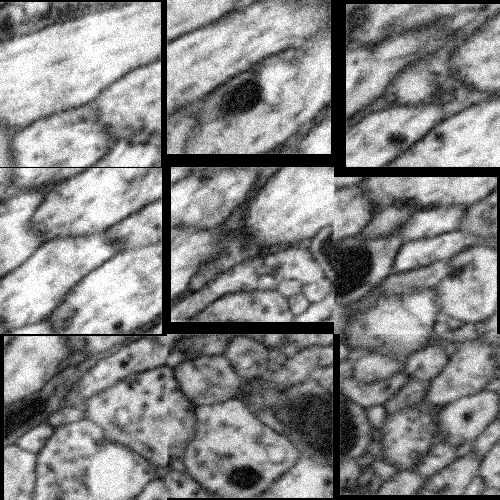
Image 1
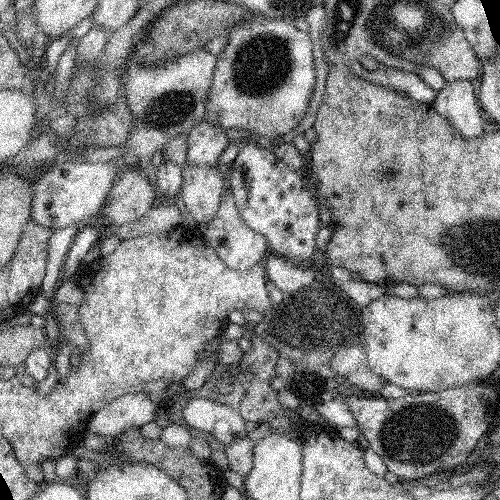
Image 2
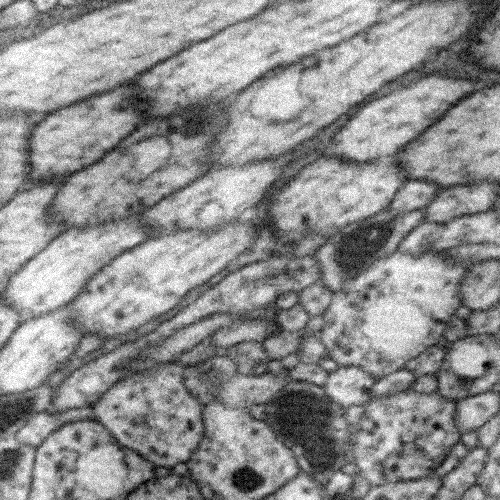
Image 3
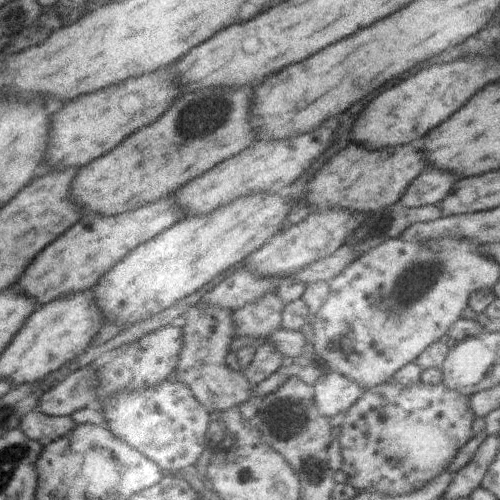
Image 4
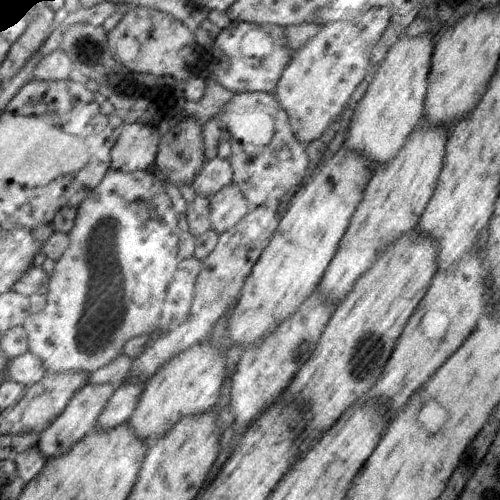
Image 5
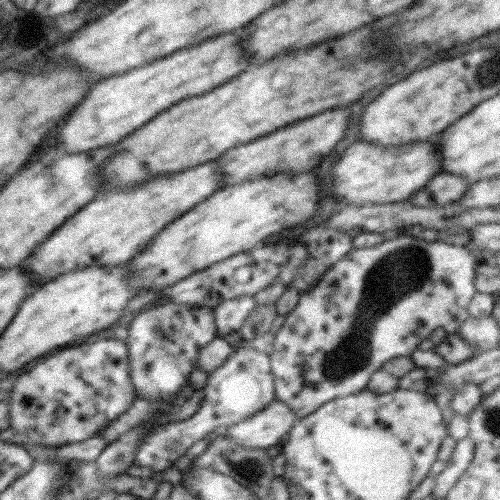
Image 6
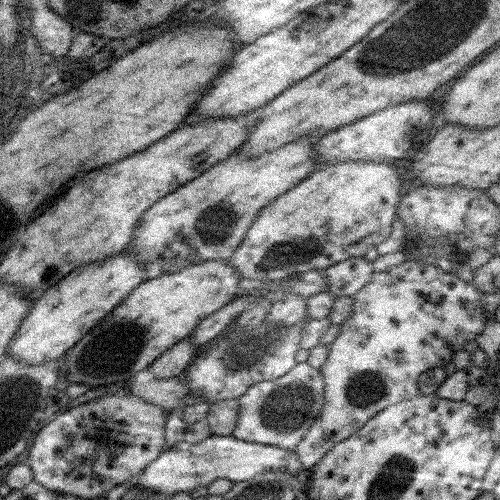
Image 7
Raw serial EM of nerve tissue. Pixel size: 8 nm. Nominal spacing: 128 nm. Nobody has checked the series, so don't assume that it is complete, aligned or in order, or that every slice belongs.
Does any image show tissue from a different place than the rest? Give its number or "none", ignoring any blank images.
2

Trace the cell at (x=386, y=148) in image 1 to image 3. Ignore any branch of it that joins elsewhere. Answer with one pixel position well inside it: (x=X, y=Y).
(x=381, y=129)

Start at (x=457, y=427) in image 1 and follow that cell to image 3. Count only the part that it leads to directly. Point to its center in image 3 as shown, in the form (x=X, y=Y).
(x=471, y=414)

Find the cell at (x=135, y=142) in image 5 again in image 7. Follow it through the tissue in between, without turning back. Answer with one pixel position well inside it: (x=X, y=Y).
(x=184, y=468)

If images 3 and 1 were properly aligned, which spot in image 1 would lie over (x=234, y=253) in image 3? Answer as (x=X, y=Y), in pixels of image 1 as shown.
(x=238, y=241)

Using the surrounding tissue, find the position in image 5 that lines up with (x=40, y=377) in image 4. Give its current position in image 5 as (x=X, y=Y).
(x=393, y=40)

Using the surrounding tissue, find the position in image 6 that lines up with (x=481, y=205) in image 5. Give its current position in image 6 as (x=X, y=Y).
(x=5, y=201)

